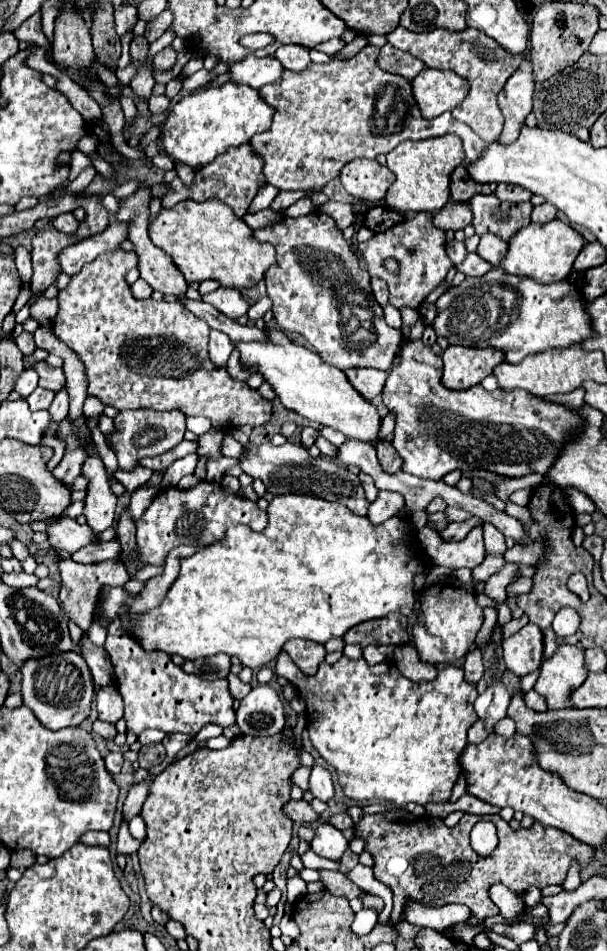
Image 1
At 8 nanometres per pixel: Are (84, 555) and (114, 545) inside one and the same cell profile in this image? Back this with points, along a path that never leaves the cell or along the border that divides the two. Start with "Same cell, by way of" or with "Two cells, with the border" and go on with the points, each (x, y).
Same cell, by way of (99, 554)

